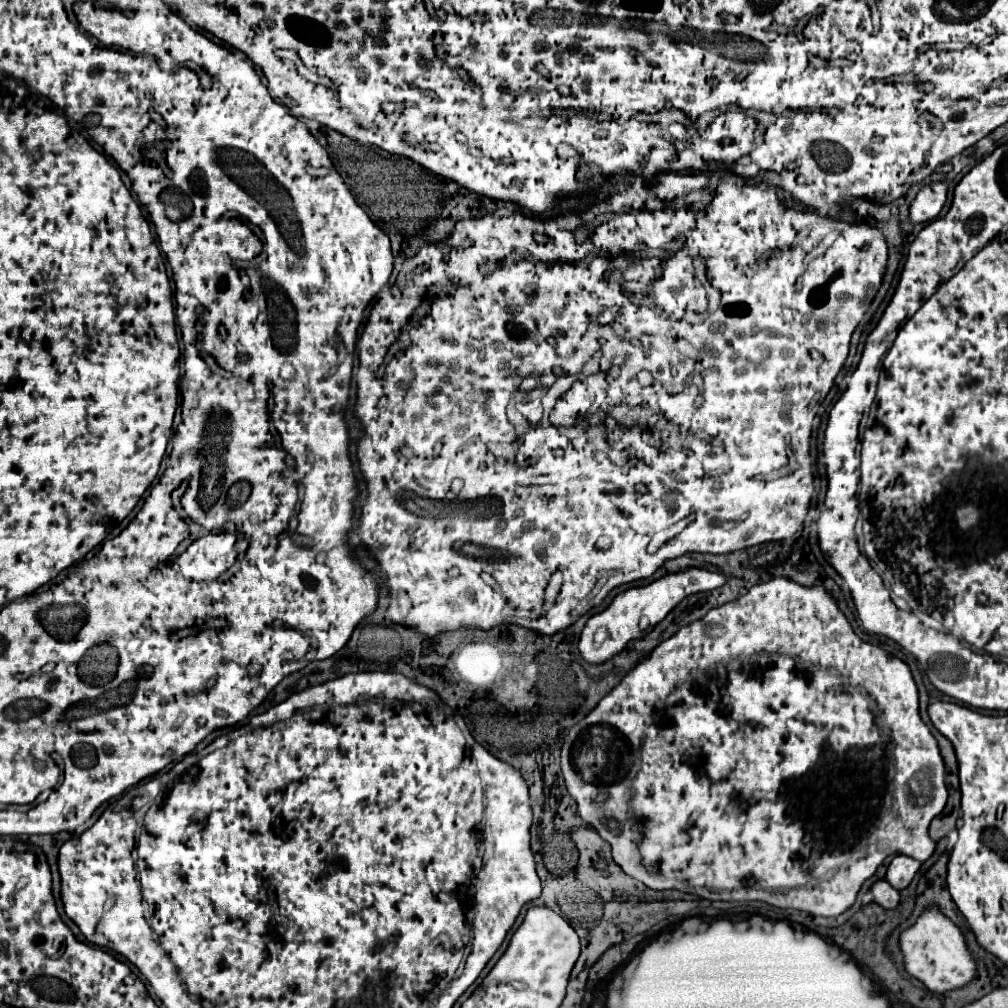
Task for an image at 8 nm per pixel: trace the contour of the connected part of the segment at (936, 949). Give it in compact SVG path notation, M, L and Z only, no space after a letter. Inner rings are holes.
M936 904L926 906L916 918L916 924L900 932L898 944L904 956L906 972L920 980L934 994L946 994L950 990L962 988L968 982L972 982L978 974L976 960L968 950L962 930L952 920L948 920L948 916L944 916Z

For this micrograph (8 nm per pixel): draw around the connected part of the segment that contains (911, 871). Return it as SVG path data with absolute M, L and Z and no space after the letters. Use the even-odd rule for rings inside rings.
M904 854L894 856L894 860L892 860L890 866L888 866L886 880L888 880L896 890L902 890L902 888L906 888L906 886L912 882L914 874L918 872L918 868L920 868L920 862L918 862L918 860L910 858L910 856L904 856Z

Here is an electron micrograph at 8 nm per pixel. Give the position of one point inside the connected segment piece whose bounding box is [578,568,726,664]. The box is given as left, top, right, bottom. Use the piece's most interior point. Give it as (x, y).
(606, 633)

